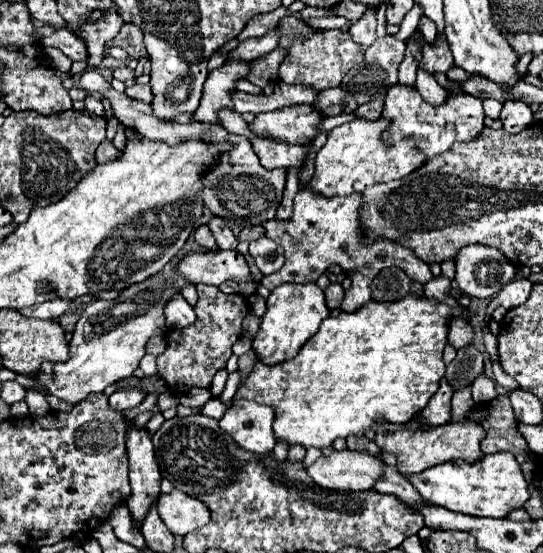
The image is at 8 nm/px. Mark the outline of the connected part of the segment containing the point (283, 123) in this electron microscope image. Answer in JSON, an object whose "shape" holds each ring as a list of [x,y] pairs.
{"shape":[[[285,106],[273,112],[261,112],[249,124],[251,132],[261,138],[273,138],[287,144],[307,144],[317,136],[317,124],[323,118],[309,106]]]}

